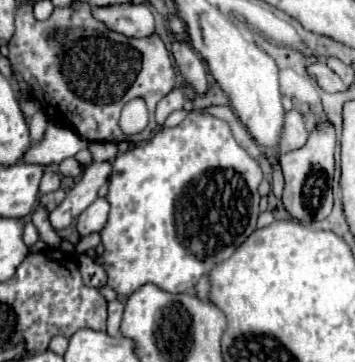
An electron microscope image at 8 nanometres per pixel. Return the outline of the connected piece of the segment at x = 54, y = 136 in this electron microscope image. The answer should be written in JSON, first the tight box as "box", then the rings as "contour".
{"box":[24,123,88,165],"contour":[[[50,123],[44,139],[40,143],[34,143],[32,149],[28,149],[28,157],[24,157],[24,161],[38,165],[52,165],[68,157],[74,157],[84,147],[88,147],[88,141],[84,141],[74,129]]]}

